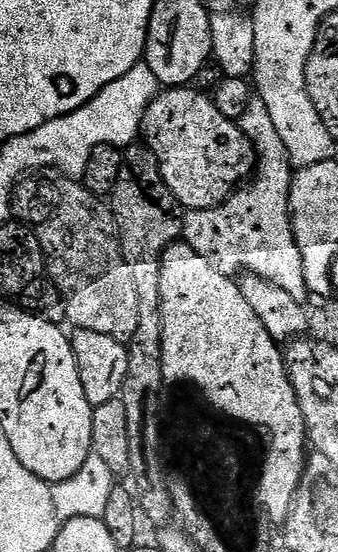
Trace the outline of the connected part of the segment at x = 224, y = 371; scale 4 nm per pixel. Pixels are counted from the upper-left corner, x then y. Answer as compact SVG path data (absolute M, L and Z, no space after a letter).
M176 244L163 253L159 287L159 310L163 313L163 374L171 374L171 378L195 378L195 382L199 382L199 386L203 386L203 390L207 390L207 394L223 406L223 410L231 410L231 414L239 414L239 418L251 418L251 422L271 426L275 446L271 446L271 462L267 462L267 478L263 478L263 502L267 502L267 515L272 520L286 519L305 478L303 465L307 462L309 439L305 416L287 375L287 363L280 343L265 332L265 324L257 320L257 312L253 312L245 296L241 296L238 281L232 275L213 268L213 264L209 264L209 260L191 246Z

